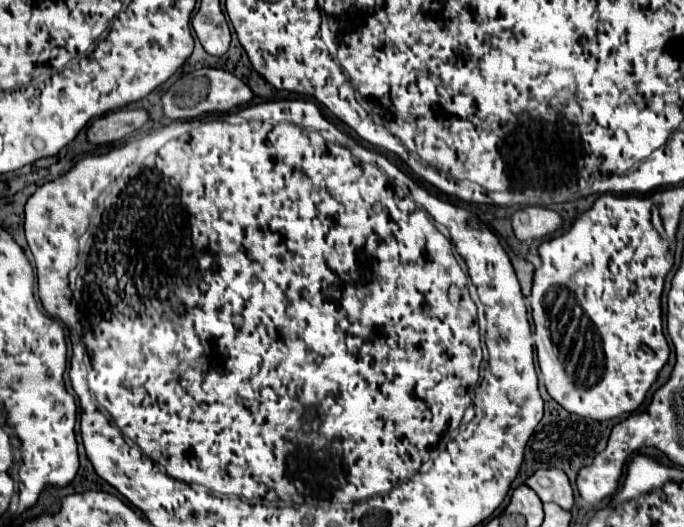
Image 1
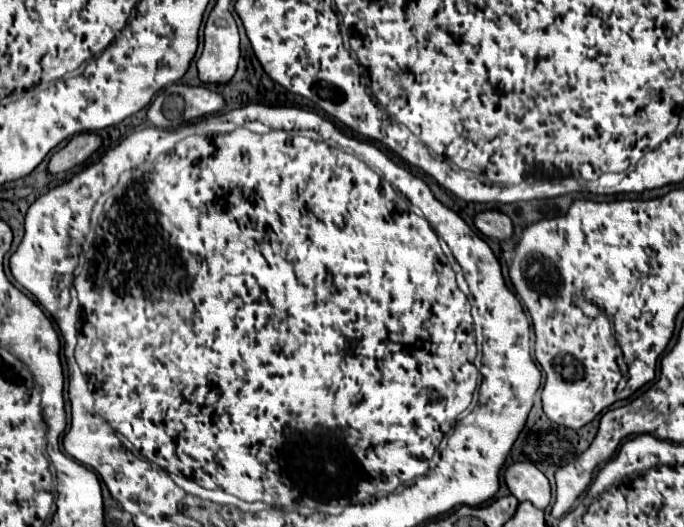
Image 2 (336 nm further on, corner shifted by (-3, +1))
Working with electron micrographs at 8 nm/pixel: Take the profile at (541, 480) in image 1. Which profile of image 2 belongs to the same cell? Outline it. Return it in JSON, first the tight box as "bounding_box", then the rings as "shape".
{"bounding_box":[506,462,552,510],"shape":[[[516,462],[506,470],[506,484],[510,492],[520,500],[528,500],[540,510],[550,504],[552,488],[548,478],[530,462]]]}

